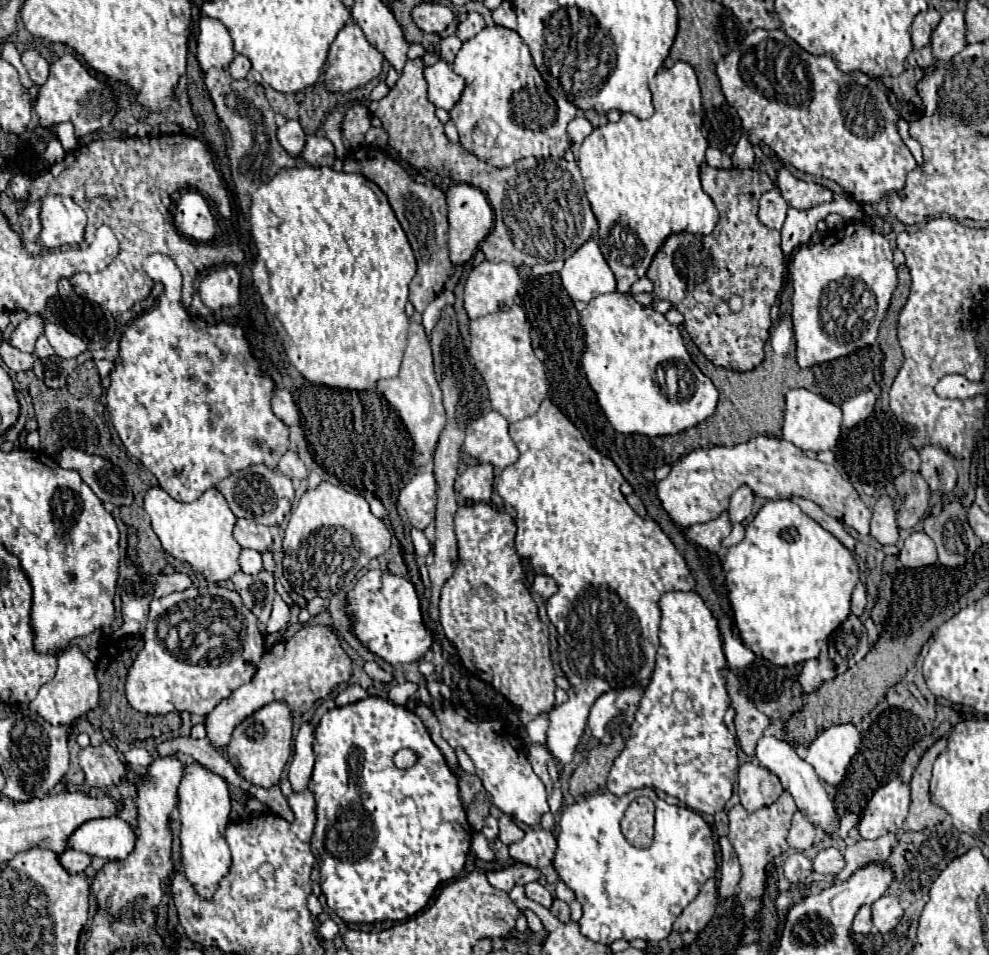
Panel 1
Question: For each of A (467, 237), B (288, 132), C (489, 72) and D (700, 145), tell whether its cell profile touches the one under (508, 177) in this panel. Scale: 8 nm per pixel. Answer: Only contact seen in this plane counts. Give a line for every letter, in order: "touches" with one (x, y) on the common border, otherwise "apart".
A: touches (488, 202)
B: apart
C: touches (509, 164)
D: touches (590, 204)

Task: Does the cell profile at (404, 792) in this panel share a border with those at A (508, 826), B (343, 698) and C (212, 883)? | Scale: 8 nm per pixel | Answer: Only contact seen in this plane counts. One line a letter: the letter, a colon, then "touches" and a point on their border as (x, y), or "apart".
A: apart
B: touches (352, 702)
C: apart

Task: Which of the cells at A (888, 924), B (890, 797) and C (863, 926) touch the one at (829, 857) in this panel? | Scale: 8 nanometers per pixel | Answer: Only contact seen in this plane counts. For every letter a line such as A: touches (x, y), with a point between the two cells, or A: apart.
A: apart
B: apart
C: apart

